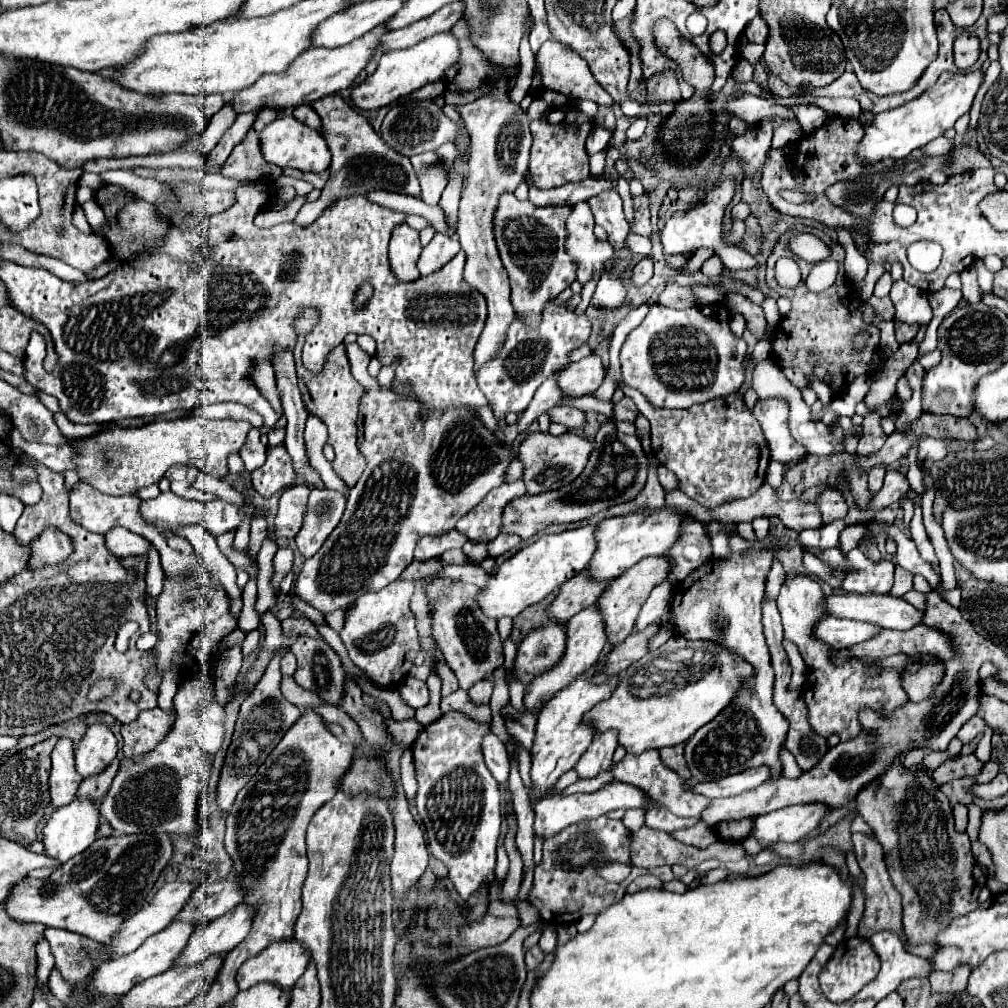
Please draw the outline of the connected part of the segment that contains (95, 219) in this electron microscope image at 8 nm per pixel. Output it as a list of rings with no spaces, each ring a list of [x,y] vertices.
[[[95,200],[85,202],[85,204],[83,204],[83,210],[85,210],[85,218],[87,218],[87,222],[89,222],[91,226],[97,228],[97,226],[105,224],[105,214],[103,214],[101,206],[99,206]]]

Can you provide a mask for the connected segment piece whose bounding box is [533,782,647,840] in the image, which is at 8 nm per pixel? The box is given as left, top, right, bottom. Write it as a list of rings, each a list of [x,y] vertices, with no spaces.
[[[611,782],[603,790],[593,792],[593,794],[557,794],[555,792],[553,796],[535,804],[535,808],[533,808],[533,812],[535,812],[533,834],[539,836],[541,840],[547,840],[571,824],[593,820],[593,818],[599,818],[601,814],[607,814],[611,810],[619,810],[619,808],[623,808],[623,810],[639,808],[641,804],[645,804],[645,800],[647,800],[647,796],[641,796],[641,792],[637,792],[637,788],[629,788],[629,784],[621,784],[621,782]]]

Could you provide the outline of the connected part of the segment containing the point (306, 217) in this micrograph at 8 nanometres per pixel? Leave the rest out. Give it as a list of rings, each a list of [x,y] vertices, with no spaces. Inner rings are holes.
[[[339,94],[323,96],[321,100],[317,100],[317,104],[311,104],[311,106],[323,120],[323,138],[327,140],[329,150],[333,154],[333,162],[329,166],[331,178],[317,202],[303,204],[303,208],[295,218],[295,224],[309,226],[321,216],[321,212],[329,204],[333,204],[333,200],[341,200],[353,194],[367,194],[373,188],[385,188],[385,190],[393,190],[409,196],[421,196],[421,186],[409,158],[393,152],[381,140],[381,136],[371,128],[369,120],[359,112],[355,112],[355,108],[351,108]]]

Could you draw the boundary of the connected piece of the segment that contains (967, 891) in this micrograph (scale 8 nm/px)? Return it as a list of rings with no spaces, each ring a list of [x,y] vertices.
[[[901,762],[893,764],[893,768],[881,778],[881,784],[871,784],[861,792],[861,796],[857,796],[857,812],[873,828],[875,838],[883,846],[891,882],[903,896],[903,934],[909,944],[933,942],[933,936],[937,936],[949,920],[973,912],[979,906],[977,896],[981,884],[985,886],[985,874],[971,854],[969,836],[955,832],[953,808],[933,784],[931,772],[923,772],[919,768],[915,772],[907,772]]]

